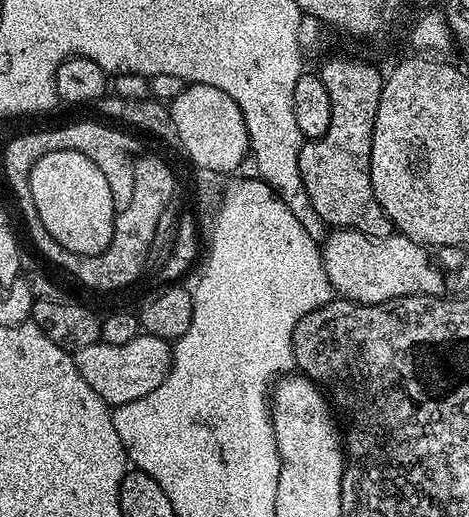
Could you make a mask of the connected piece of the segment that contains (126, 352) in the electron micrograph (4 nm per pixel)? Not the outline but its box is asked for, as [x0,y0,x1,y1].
[73,334,173,406]

